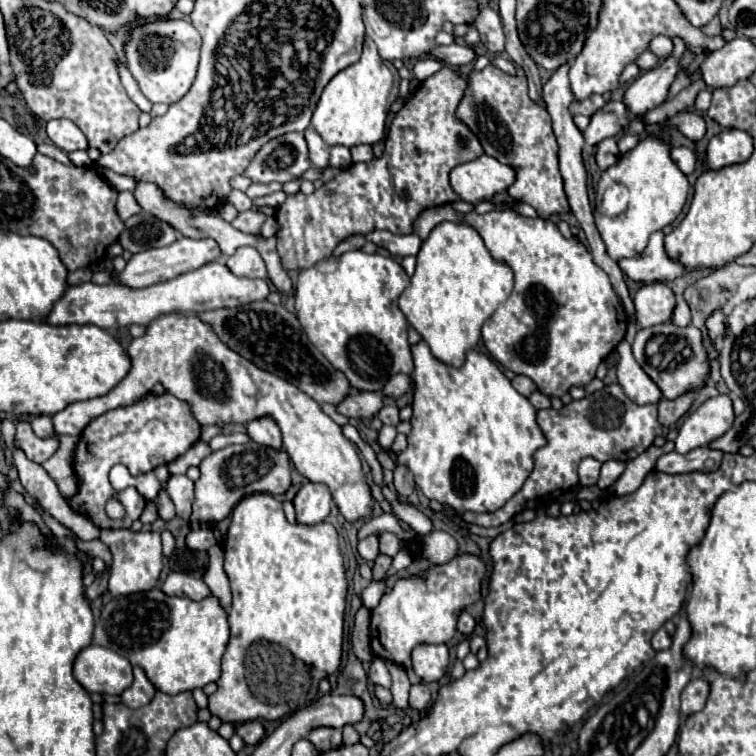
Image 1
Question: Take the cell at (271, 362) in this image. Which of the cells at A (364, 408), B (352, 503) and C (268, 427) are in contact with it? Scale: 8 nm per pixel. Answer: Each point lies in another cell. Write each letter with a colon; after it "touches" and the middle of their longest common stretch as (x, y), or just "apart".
A: touches (343, 397)
B: touches (253, 363)
C: apart

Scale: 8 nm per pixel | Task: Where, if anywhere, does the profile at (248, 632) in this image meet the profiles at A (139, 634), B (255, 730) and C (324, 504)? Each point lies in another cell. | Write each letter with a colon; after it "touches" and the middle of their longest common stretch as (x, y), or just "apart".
A: touches (226, 646)
B: touches (249, 721)
C: touches (312, 524)

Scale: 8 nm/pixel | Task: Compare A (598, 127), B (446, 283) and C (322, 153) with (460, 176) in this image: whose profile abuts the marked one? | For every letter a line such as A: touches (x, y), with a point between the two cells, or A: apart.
A: apart
B: apart
C: apart

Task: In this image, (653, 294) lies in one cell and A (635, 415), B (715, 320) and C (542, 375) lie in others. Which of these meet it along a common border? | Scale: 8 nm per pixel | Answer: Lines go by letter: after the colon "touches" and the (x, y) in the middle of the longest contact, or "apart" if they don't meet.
A: apart
B: apart
C: touches (626, 330)

